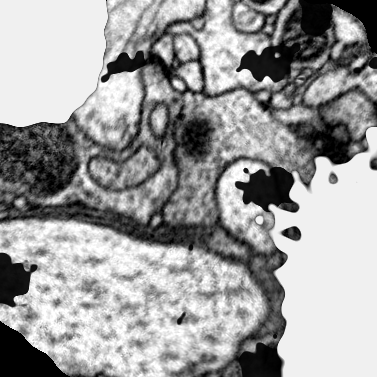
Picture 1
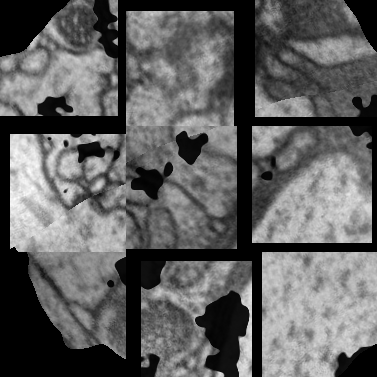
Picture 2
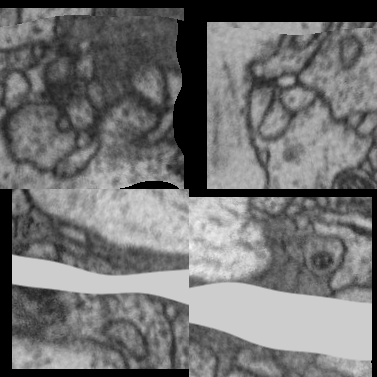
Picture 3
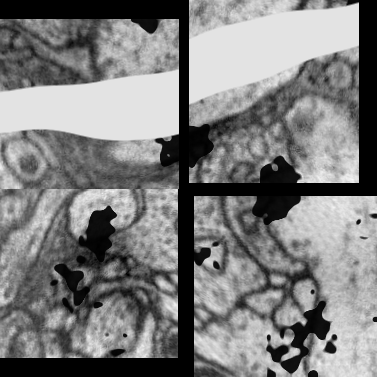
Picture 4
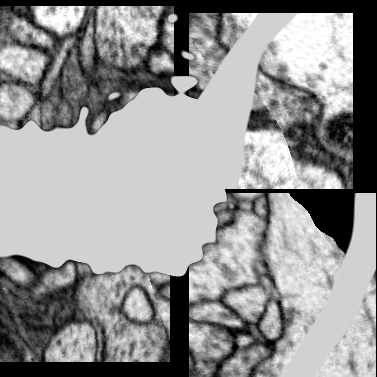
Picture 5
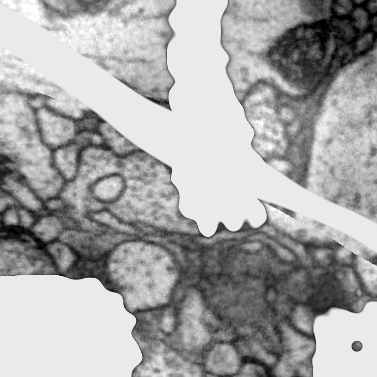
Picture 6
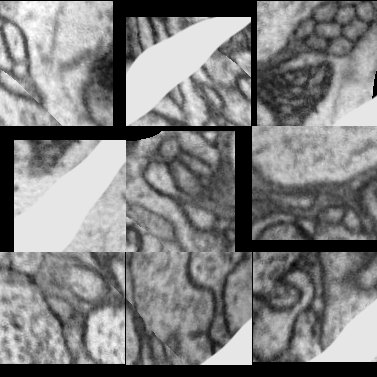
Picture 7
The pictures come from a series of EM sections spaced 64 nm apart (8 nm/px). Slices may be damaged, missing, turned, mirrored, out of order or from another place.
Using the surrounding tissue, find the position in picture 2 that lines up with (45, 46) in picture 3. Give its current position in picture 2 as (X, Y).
(220, 96)

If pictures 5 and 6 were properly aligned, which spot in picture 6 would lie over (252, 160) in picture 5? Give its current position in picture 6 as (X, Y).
(334, 149)

